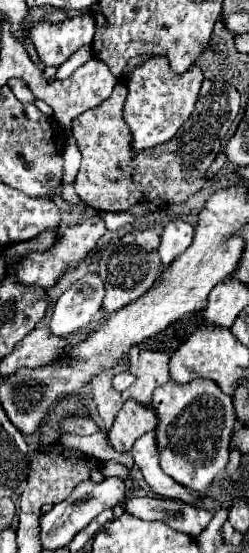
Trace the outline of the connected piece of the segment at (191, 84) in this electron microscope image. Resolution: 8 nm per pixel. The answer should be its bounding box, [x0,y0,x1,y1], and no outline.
[123,56,203,152]

